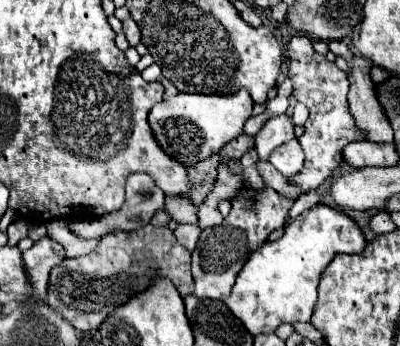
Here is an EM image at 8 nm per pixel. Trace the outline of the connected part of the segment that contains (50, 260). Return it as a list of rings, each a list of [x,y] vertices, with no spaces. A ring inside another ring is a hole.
[[[46,236],[46,238],[38,240],[30,250],[26,250],[22,256],[24,256],[24,262],[26,262],[30,282],[32,282],[34,292],[36,292],[34,296],[44,300],[48,276],[50,276],[52,268],[56,264],[60,264],[60,260],[66,258],[66,252],[64,252],[62,244],[58,244],[50,236]]]

